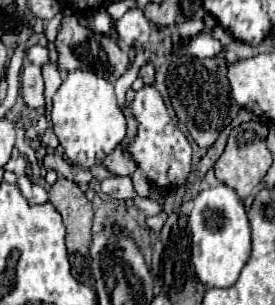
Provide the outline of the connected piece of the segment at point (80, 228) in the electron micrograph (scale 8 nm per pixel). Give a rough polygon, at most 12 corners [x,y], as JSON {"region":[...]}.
{"region":[[59,179],[49,201],[63,215],[73,275],[89,281],[93,209],[77,183]]}

